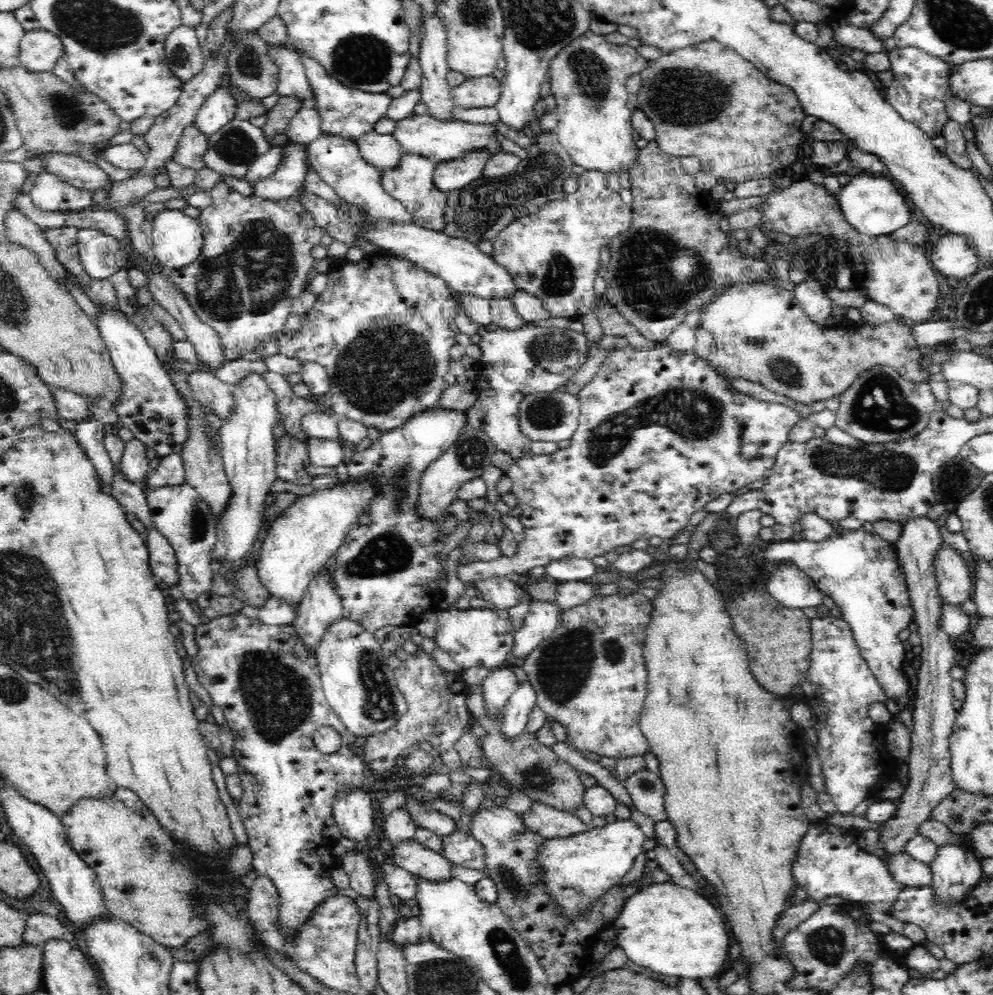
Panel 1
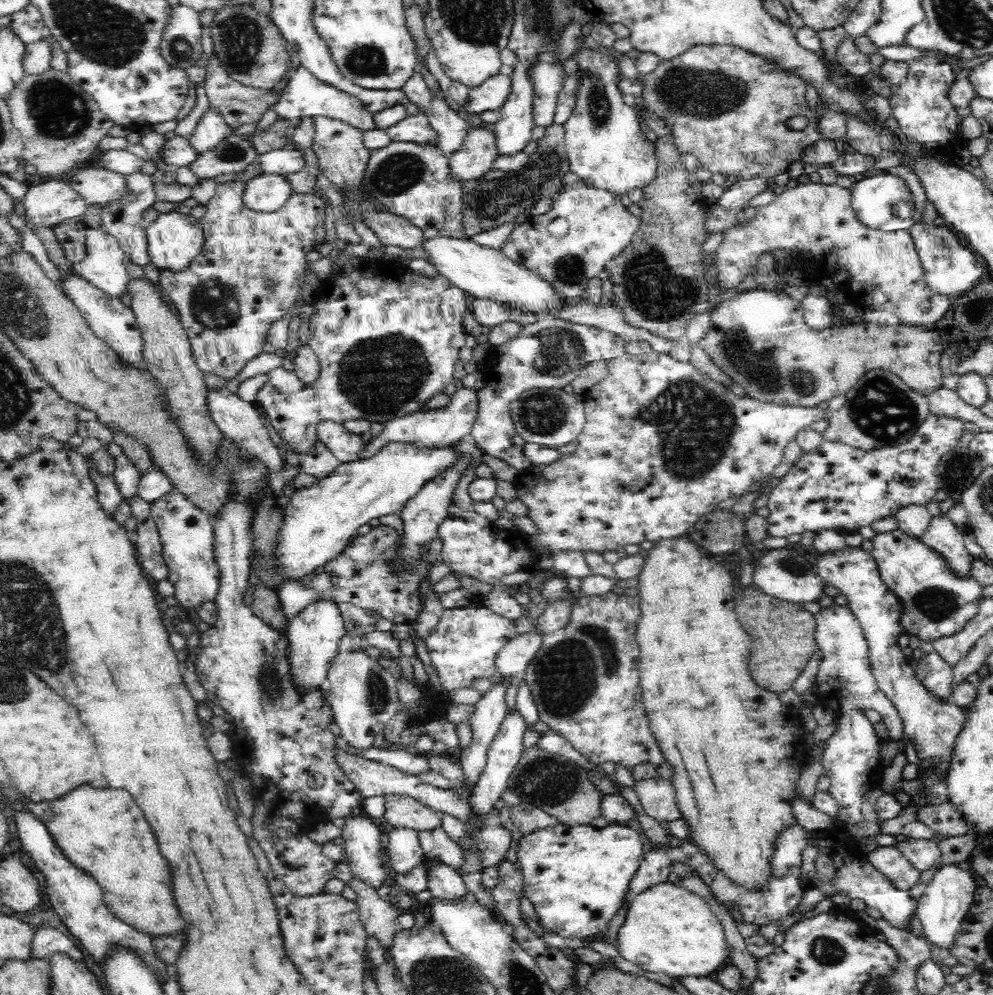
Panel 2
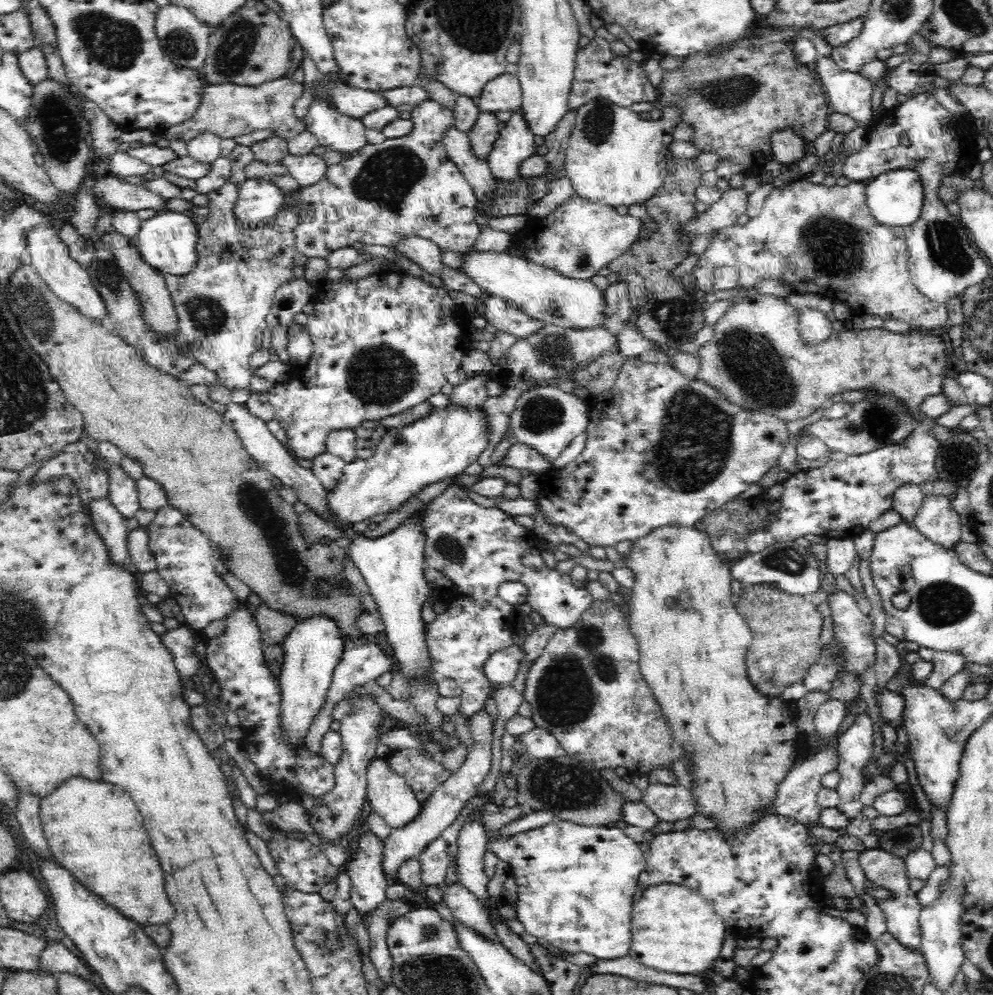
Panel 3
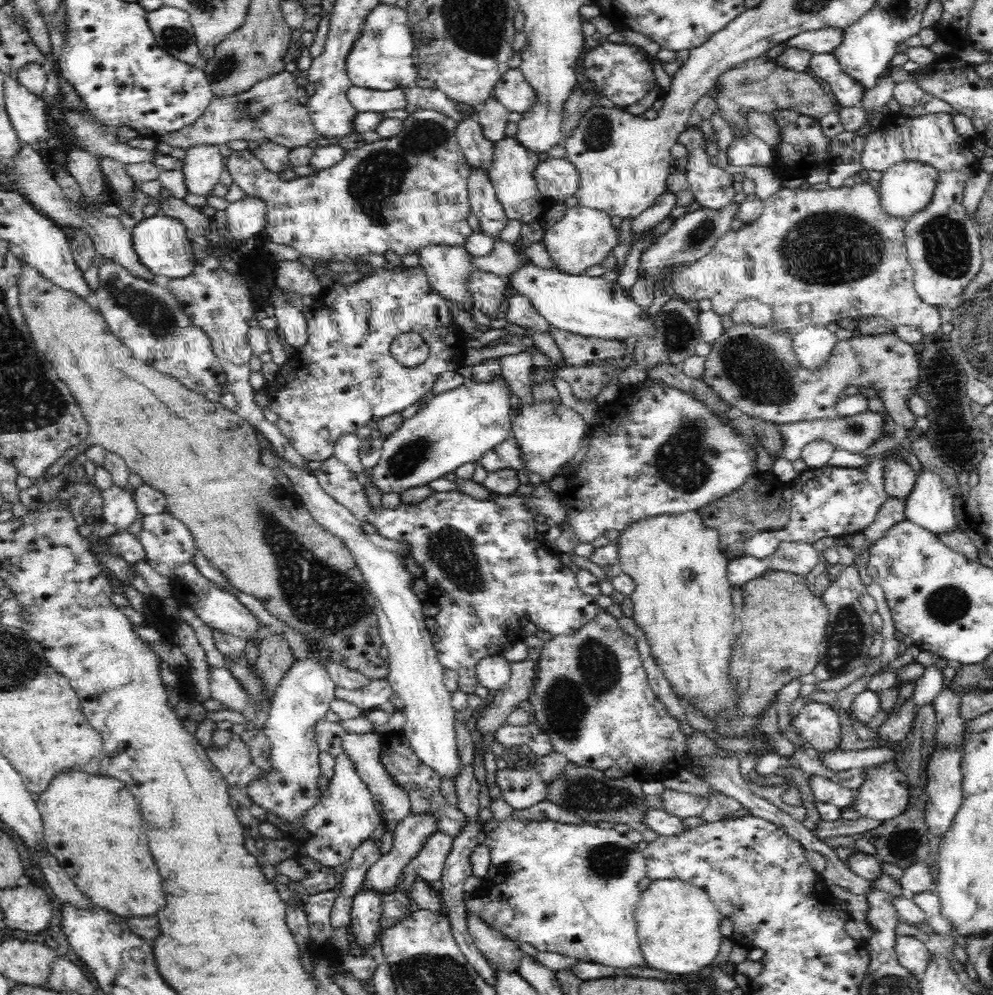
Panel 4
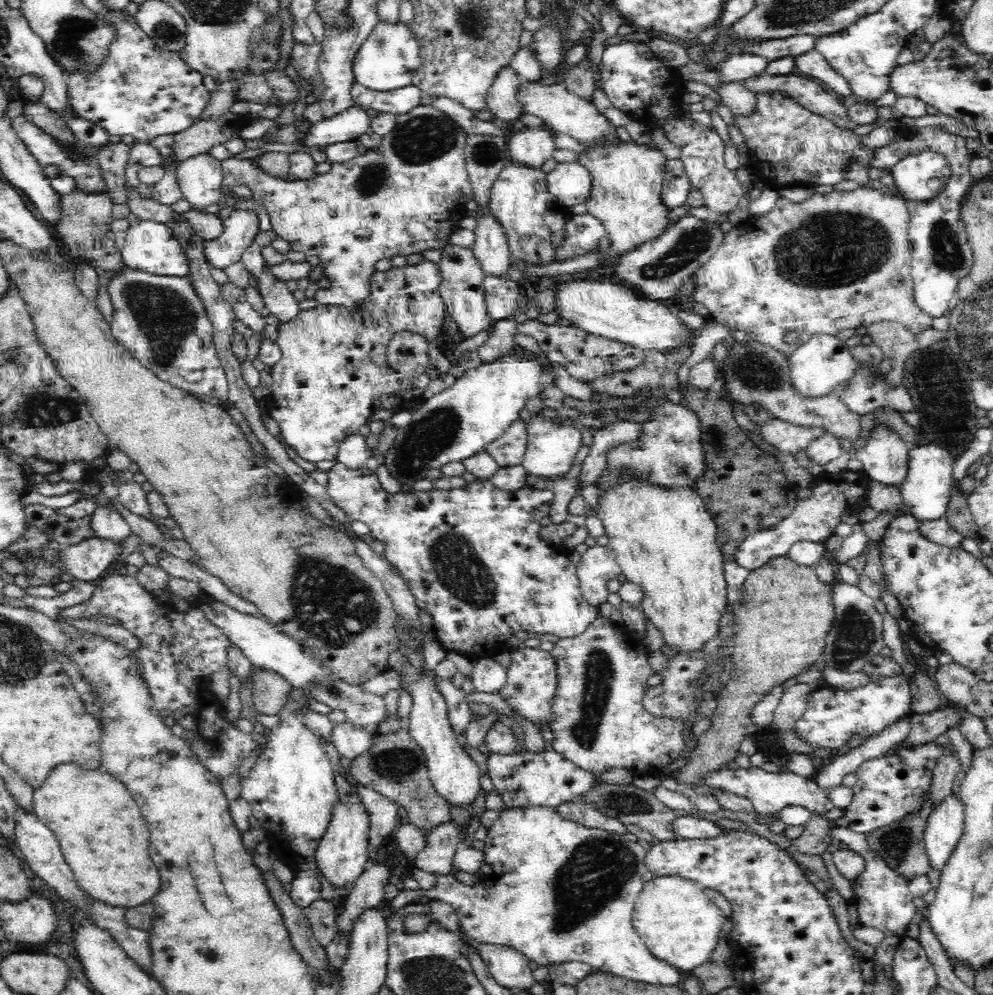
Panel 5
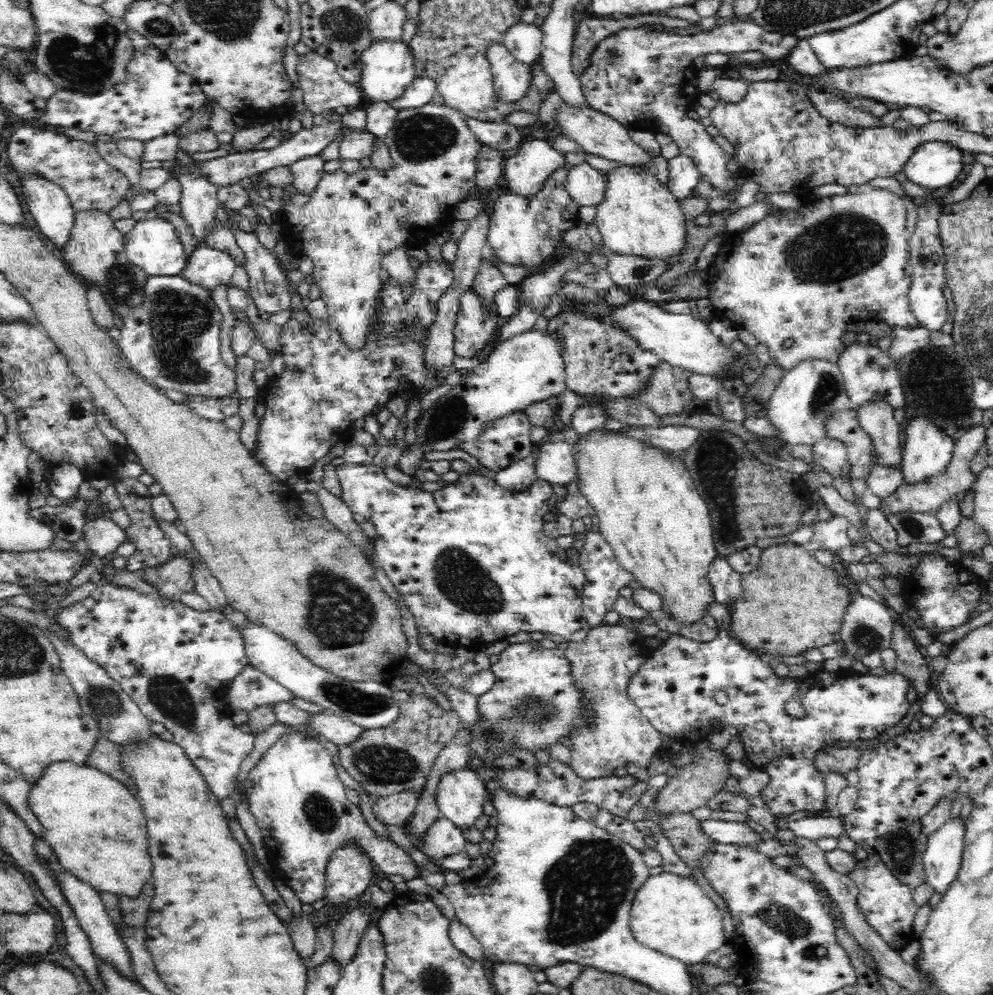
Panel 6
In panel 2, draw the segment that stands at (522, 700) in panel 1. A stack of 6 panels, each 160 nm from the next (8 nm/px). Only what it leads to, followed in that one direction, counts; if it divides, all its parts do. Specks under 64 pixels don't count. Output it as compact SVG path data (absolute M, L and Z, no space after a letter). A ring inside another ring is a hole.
M516 709L506 714L504 722L502 722L498 735L487 750L486 766L480 774L478 782L473 788L473 793L469 796L472 810L475 813L475 821L465 824L465 830L482 830L488 826L484 820L485 816L490 814L490 810L494 809L494 804L500 800L502 792L507 790L508 778L512 774L515 766L518 764L523 752L523 736L526 732L527 722Z

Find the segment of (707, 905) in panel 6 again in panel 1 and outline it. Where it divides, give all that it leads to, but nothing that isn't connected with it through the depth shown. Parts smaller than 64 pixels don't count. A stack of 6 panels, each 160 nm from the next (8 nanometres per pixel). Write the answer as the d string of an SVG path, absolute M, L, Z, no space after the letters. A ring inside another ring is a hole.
M670 881L643 886L629 896L613 922L616 943L626 956L652 972L680 978L716 976L728 960L730 934L724 918L704 896Z

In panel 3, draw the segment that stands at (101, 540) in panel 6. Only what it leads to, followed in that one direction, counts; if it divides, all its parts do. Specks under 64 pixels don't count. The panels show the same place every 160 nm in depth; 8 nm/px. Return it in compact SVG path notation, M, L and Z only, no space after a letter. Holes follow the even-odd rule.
M112 465L109 476L109 496L112 505L116 507L124 519L135 517L136 512L140 510L137 482L128 477L120 465Z

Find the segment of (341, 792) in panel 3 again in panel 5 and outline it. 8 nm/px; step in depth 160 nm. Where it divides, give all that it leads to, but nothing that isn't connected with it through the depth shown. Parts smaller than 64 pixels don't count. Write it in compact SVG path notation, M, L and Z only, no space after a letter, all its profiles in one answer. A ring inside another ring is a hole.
M352 790L348 794L340 794L332 804L328 826L325 827L320 844L314 852L319 872L334 888L350 888L348 884L354 884L358 876L371 864L368 860L370 818L367 807L351 792Z

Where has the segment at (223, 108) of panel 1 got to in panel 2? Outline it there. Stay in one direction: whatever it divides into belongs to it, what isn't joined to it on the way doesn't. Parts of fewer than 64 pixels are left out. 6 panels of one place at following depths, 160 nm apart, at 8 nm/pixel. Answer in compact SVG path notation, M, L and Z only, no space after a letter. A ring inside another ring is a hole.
M208 108L207 112L196 120L196 124L194 133L187 138L187 141L198 154L216 148L232 132L222 115L212 108Z

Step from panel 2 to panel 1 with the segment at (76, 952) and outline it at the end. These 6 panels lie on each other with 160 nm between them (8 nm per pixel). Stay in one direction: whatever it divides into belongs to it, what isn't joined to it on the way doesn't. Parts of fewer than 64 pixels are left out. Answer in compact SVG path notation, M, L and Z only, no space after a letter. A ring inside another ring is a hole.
M42 912L27 916L23 939L25 944L32 946L43 946L48 939L64 939L77 947L74 934L58 918Z

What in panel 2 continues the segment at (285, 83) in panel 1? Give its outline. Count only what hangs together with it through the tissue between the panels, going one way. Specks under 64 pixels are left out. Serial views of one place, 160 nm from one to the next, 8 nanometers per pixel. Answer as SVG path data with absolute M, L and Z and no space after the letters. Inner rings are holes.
M302 65L292 70L292 76L290 76L286 87L280 92L278 102L274 104L273 110L276 111L278 119L286 119L290 122L295 122L303 117L324 116L350 124L362 132L378 129L376 123L374 123L373 115L365 109L360 100L352 97L352 94L334 89L332 86L318 80Z

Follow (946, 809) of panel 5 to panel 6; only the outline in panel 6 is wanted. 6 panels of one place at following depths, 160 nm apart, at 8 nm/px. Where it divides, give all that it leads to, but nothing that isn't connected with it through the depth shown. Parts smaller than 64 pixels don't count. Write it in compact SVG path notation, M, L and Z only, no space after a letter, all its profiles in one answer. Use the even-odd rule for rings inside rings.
M949 817L928 836L923 854L926 883L938 894L944 894L956 880L964 852L965 824Z

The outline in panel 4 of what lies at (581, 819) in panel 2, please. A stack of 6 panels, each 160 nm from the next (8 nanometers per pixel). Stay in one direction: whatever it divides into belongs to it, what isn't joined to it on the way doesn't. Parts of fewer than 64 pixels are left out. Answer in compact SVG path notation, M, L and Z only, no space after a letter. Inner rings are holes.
M572 763L572 768L564 772L564 776L554 778L548 784L548 801L580 815L582 819L588 819L590 823L599 825L628 824L630 828L638 830L642 834L642 840L651 843L659 834L644 824L644 812L648 806L644 801L647 794L642 790L642 781L630 776L621 779L608 778L602 770L596 770L590 766L578 766Z

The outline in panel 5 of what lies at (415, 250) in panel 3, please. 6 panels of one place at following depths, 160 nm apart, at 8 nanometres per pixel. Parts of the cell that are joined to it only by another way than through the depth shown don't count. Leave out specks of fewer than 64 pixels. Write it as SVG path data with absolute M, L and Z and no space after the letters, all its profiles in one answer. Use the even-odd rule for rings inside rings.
M450 242L442 248L442 251L442 259L438 262L440 286L437 288L440 291L440 296L444 299L448 314L452 316L466 339L482 330L490 331L494 320L486 309L486 297L484 297L484 287L482 287L485 274L476 260L474 252L470 247L458 246Z

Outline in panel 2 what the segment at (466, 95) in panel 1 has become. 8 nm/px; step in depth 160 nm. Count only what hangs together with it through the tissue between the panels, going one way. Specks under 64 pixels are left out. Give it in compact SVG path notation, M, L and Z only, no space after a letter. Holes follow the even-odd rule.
M501 73L487 78L480 84L470 88L468 100L466 100L465 111L476 116L480 116L486 110L500 109L504 100L512 88L512 81L509 76Z

